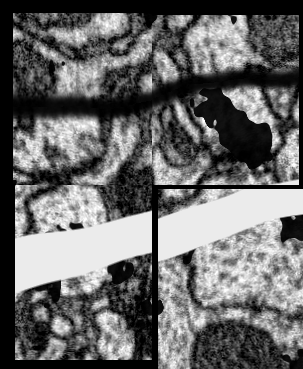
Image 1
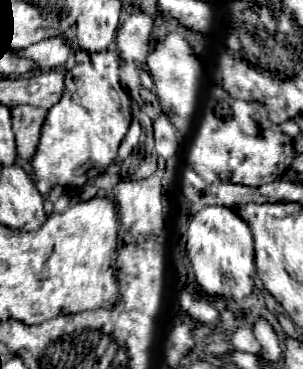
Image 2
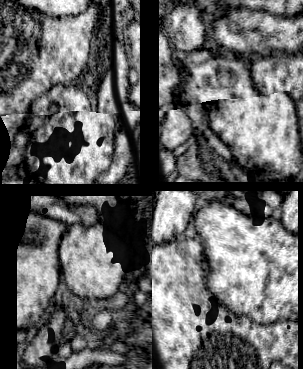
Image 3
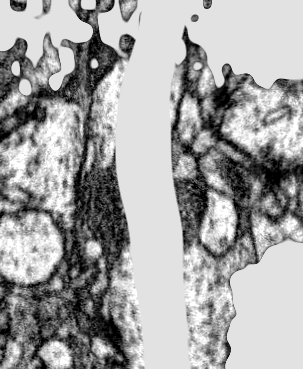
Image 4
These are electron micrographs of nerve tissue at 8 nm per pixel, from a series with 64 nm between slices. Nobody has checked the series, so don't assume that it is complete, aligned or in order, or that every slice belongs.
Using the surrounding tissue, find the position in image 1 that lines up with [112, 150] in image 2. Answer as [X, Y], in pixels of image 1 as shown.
[209, 135]

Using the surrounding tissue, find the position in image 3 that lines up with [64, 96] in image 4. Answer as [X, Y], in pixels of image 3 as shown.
[74, 92]

